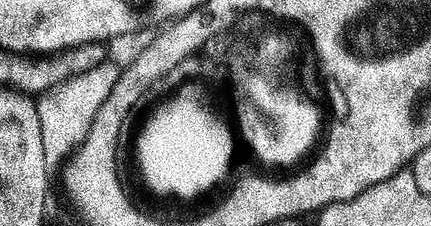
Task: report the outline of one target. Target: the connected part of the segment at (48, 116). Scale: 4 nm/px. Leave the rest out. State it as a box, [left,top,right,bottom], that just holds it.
[38,61,122,173]

